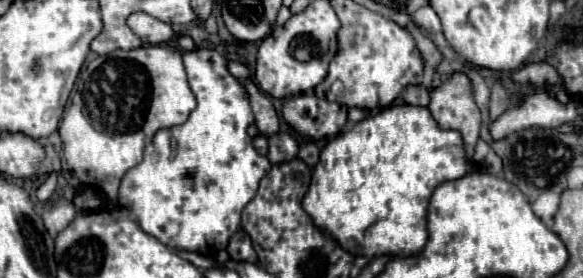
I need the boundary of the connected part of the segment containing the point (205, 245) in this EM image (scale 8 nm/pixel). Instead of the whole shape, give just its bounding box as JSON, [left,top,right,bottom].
[119,48,271,258]

